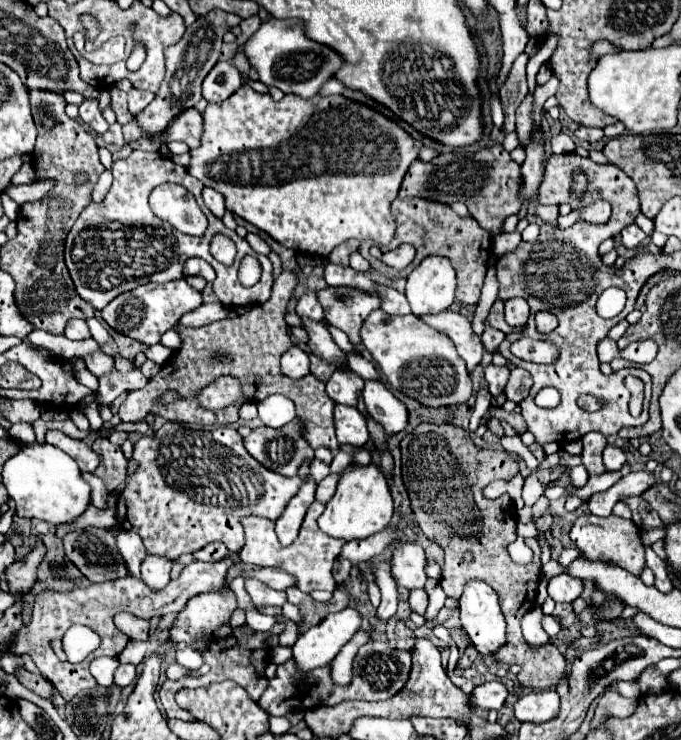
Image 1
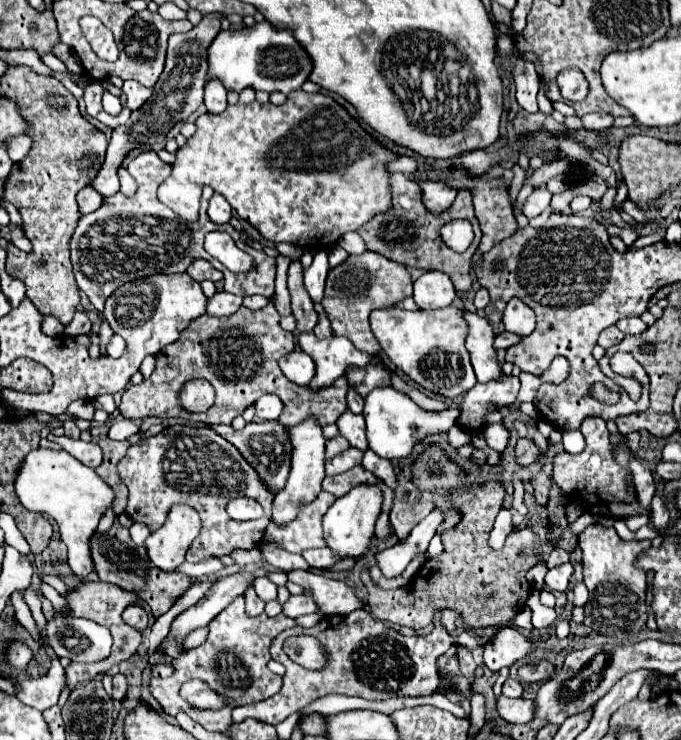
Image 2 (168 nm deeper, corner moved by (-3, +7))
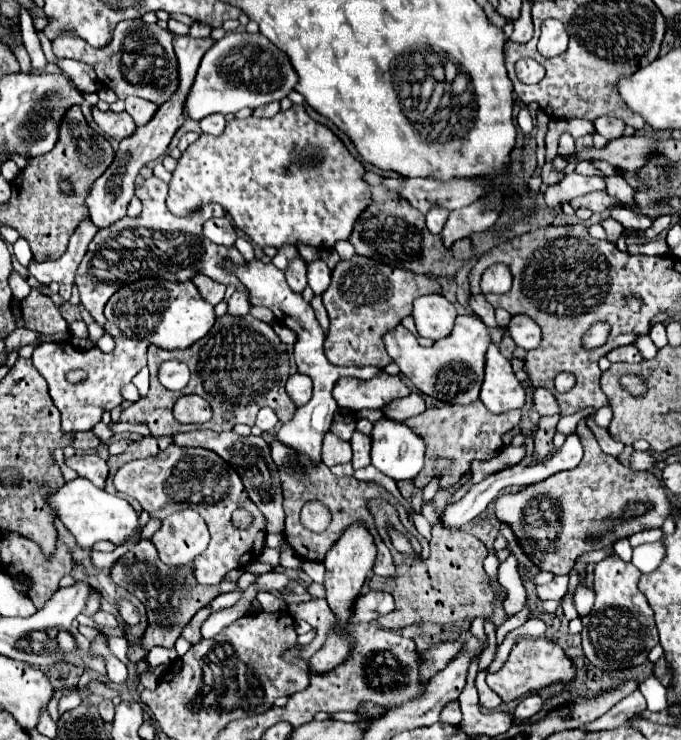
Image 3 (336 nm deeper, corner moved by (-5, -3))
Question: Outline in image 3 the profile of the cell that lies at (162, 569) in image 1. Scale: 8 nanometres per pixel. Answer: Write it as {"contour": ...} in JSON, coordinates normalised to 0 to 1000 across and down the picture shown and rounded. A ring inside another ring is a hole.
{"contour":[[[264,689],[238,705],[238,714],[223,724],[235,757],[247,765],[273,765],[297,743],[302,743],[308,730],[302,705],[285,689]]]}

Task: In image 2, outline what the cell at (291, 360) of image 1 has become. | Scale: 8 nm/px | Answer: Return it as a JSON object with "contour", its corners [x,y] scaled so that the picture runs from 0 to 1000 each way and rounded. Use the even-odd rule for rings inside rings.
{"contour":[[[432,473],[420,481],[414,481],[411,497],[423,514],[429,514],[432,519],[441,519],[441,522],[455,519],[455,514],[464,505],[464,492],[461,492],[458,481],[452,481],[443,473]]]}

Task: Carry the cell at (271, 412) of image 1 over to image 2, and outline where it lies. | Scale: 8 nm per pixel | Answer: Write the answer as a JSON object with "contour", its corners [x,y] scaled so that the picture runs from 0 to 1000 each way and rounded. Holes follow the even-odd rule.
{"contour":[[[388,532],[376,543],[376,562],[379,568],[408,568],[417,554],[417,543],[402,532]]]}

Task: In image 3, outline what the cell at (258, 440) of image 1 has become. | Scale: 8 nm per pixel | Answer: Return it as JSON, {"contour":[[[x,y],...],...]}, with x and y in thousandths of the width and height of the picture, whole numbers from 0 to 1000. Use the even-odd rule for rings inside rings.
{"contour":[[[285,581],[276,586],[256,586],[256,600],[270,605],[305,605],[317,611],[326,622],[332,622],[355,646],[355,654],[367,670],[367,676],[382,686],[391,700],[391,716],[414,722],[417,711],[417,686],[414,686],[414,662],[408,646],[408,630],[402,630],[396,619],[396,603],[385,589],[349,589],[344,581],[338,584],[311,584],[311,581]]]}

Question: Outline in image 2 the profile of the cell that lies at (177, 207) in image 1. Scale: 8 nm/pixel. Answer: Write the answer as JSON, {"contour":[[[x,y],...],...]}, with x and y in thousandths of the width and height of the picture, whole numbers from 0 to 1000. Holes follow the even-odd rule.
{"contour":[[[435,122],[411,143],[399,138],[370,138],[335,143],[326,154],[300,151],[288,162],[288,181],[270,197],[270,238],[256,232],[232,254],[232,270],[250,278],[264,295],[291,297],[294,262],[305,249],[326,262],[347,289],[364,297],[396,327],[426,327],[449,338],[490,332],[508,314],[532,308],[555,289],[576,281],[576,254],[570,219],[587,208],[564,200],[520,162],[505,143],[479,127]]]}

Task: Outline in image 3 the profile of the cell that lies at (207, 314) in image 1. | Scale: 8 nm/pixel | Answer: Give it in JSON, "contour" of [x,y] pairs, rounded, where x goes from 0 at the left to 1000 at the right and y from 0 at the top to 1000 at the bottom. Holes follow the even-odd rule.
{"contour":[[[347,392],[344,400],[335,405],[335,424],[344,424],[344,427],[361,427],[364,419],[367,419],[364,395],[361,395],[361,392]]]}

